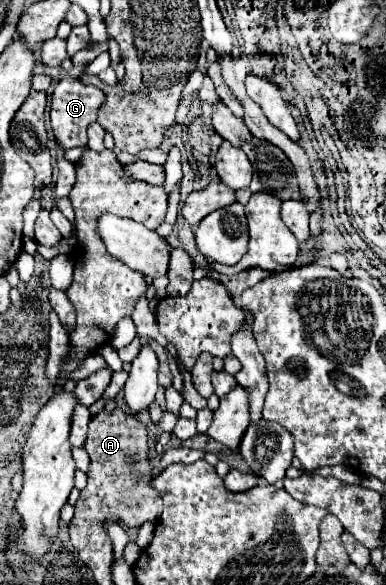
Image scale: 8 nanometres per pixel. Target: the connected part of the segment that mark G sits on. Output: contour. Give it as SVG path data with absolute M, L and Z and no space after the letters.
M66 77L66 79L58 81L51 99L50 125L54 129L56 139L60 141L60 145L64 149L82 147L88 143L86 129L96 121L96 113L102 107L104 99L106 99L106 95L102 89L92 87L92 85L82 85L78 79Z

